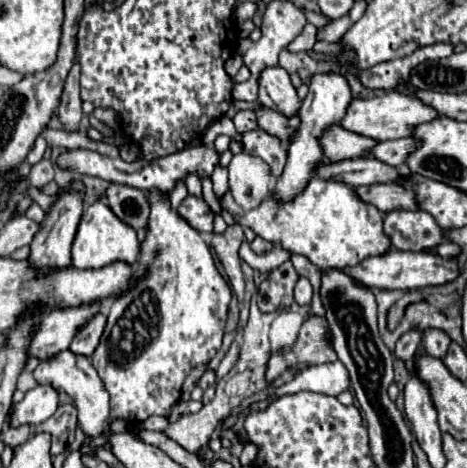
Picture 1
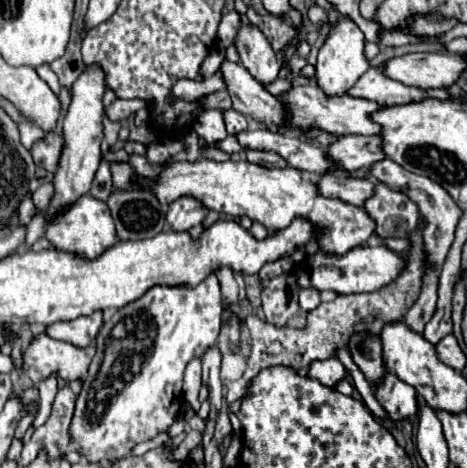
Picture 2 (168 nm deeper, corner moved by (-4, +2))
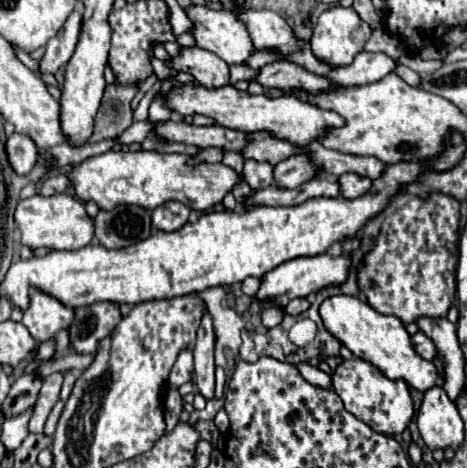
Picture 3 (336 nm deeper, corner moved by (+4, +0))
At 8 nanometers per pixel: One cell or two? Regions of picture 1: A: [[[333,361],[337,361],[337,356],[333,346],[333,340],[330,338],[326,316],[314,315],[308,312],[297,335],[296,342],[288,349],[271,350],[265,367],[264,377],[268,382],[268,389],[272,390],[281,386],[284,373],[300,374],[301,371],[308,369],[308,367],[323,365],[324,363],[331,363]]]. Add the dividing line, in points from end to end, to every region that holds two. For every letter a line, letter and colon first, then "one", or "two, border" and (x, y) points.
A: one

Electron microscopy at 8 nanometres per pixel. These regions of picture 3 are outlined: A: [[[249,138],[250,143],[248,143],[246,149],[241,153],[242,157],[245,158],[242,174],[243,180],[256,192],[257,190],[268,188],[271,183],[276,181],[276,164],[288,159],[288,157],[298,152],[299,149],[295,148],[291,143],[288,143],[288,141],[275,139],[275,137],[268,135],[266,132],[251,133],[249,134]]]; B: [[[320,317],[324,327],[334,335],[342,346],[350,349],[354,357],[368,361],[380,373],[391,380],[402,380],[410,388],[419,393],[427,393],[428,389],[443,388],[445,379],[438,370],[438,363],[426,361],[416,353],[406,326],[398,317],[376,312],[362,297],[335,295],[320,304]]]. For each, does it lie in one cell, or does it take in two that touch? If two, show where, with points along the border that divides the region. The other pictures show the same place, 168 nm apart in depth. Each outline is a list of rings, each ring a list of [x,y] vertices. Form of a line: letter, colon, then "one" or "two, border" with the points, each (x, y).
A: two, border (245, 158), (251, 157), (257, 160), (268, 160), (275, 165)
B: one

